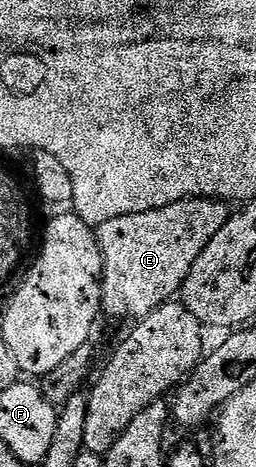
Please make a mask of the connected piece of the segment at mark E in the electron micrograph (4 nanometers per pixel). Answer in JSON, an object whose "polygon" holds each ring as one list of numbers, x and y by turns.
{"polygon":[[185,198,176,204,168,204,164,208,156,208,148,212,136,212,128,216,116,216,116,220,108,220,104,224,96,227,98,235,98,243,102,249,102,259,104,260,104,268,102,269,102,308,108,315,111,314,114,318,122,316,126,318,134,318,133,320,141,320,147,318,150,313,154,311,157,306,164,302,171,301,179,293,181,286,186,279,186,276,192,264,196,262,196,256,200,256,200,252,204,252,204,248,212,240,212,236,216,236,216,232,220,232,218,222,222,222,222,208,227,203,222,200,215,200,213,198]]}

